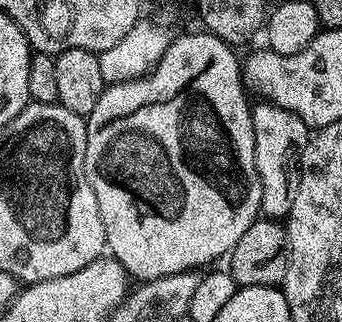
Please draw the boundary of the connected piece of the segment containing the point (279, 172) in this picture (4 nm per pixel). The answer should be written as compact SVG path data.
M268 102L254 103L251 111L255 130L255 170L259 170L261 187L260 215L284 221L291 210L291 202L295 202L301 151L309 141L311 129L291 110L283 110Z

